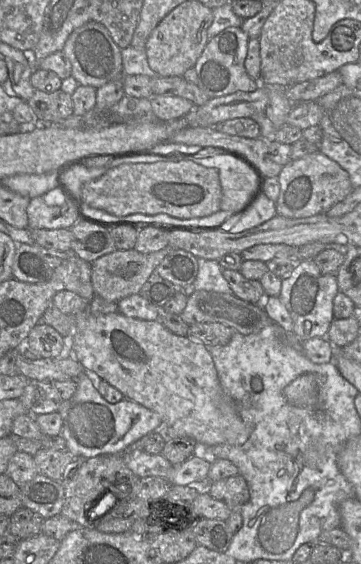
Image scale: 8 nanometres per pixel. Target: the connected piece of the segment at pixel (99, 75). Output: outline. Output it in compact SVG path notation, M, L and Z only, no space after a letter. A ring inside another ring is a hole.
M89 21L67 38L63 52L71 63L71 76L83 86L99 88L123 75L121 50L104 25Z

